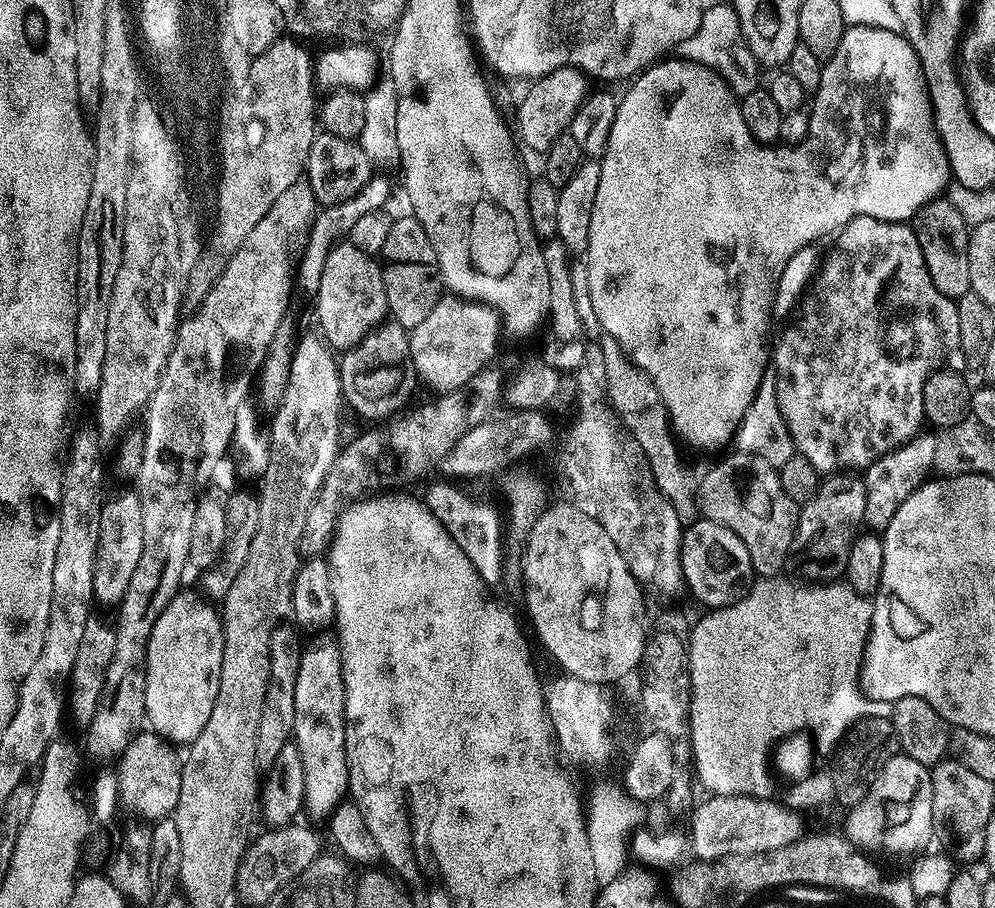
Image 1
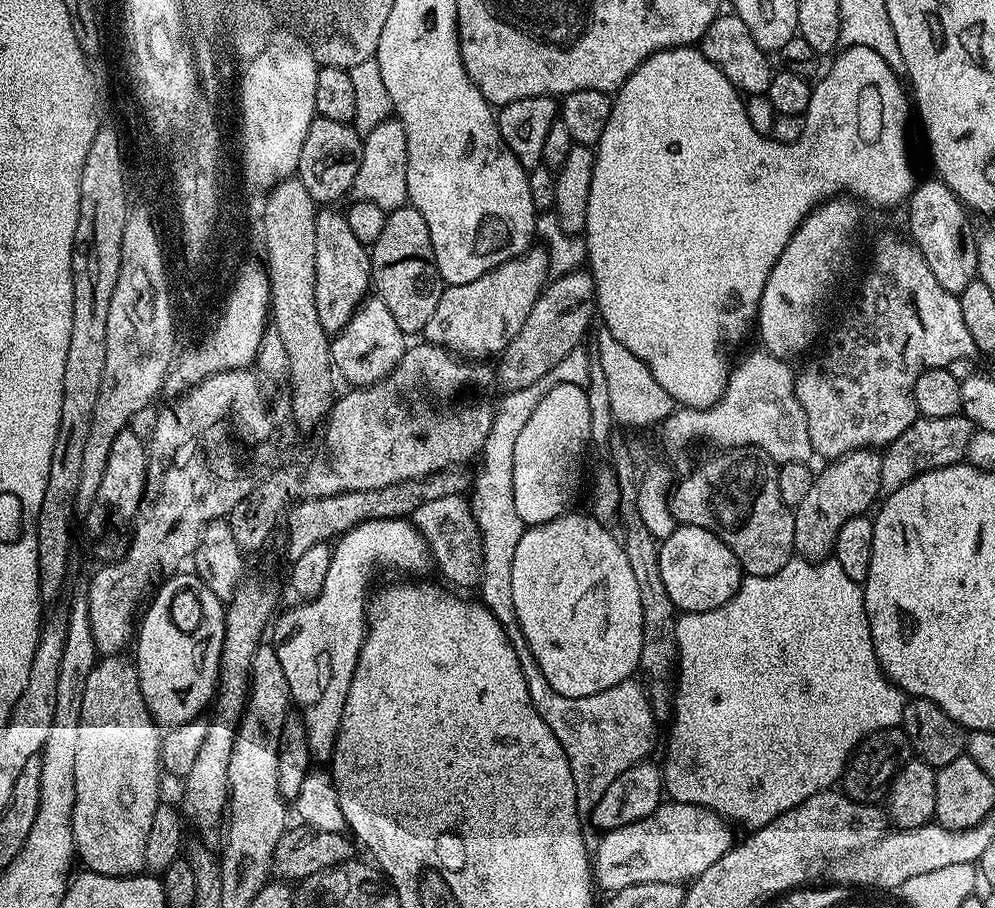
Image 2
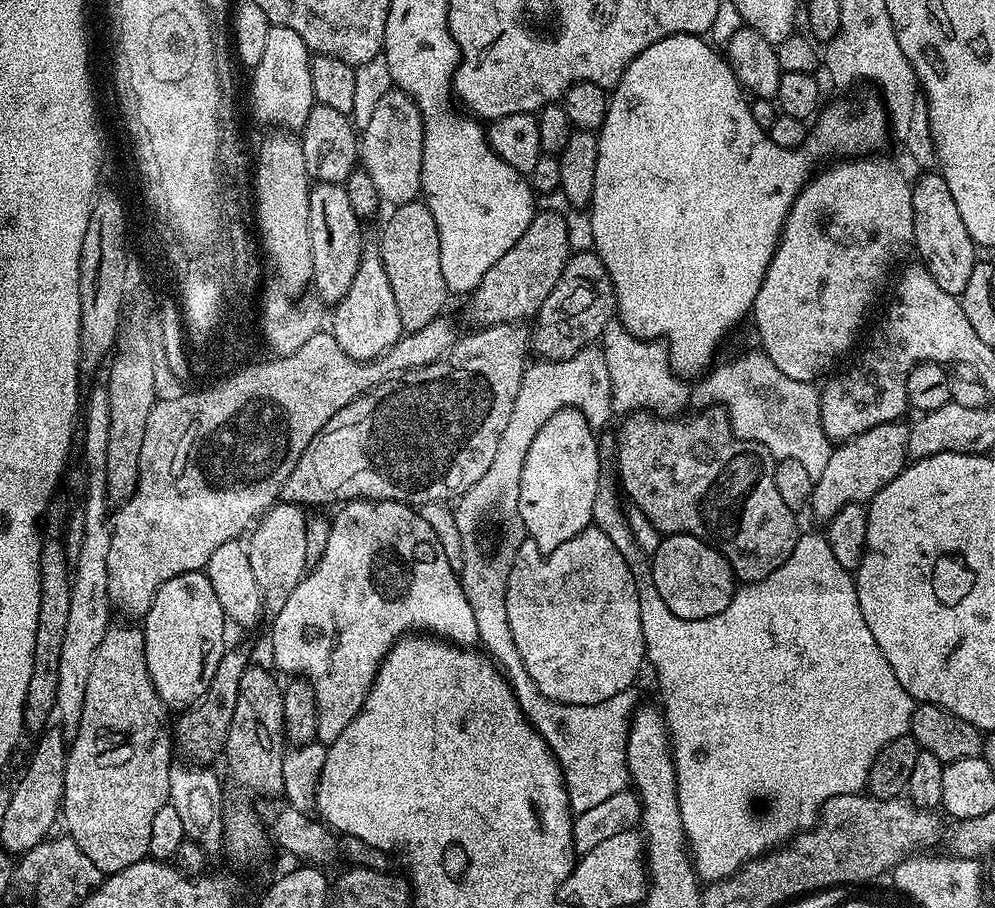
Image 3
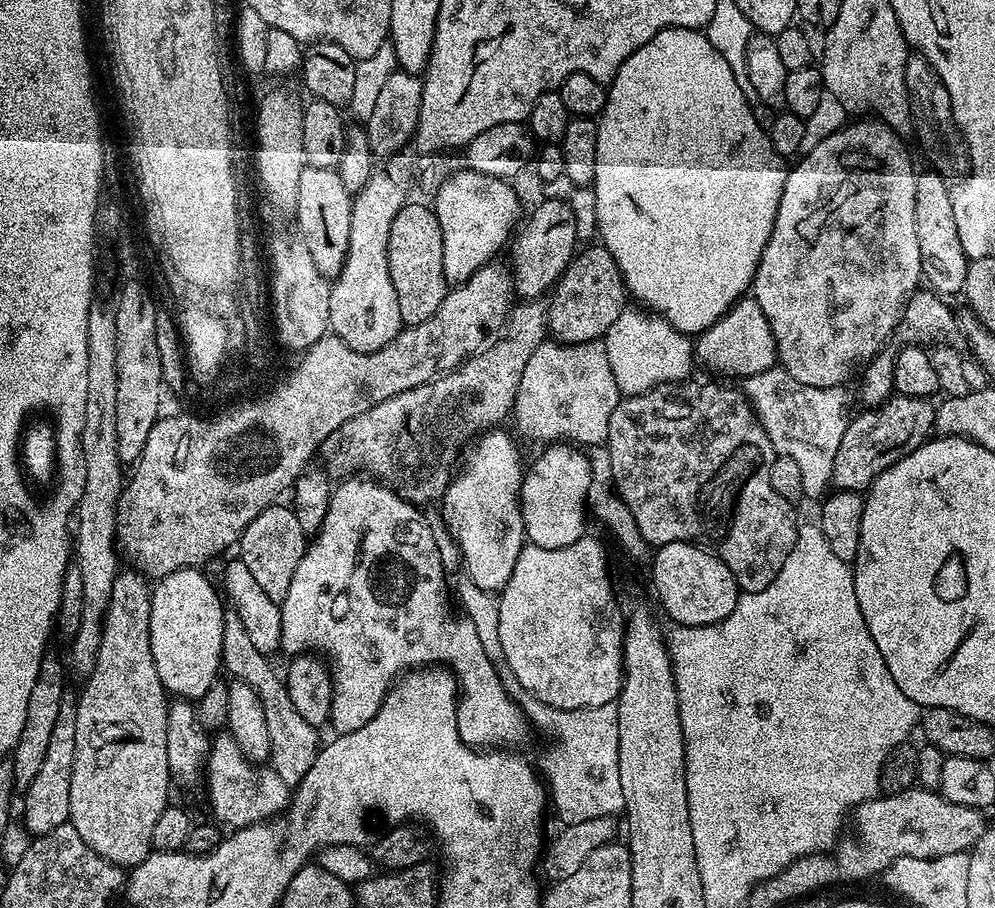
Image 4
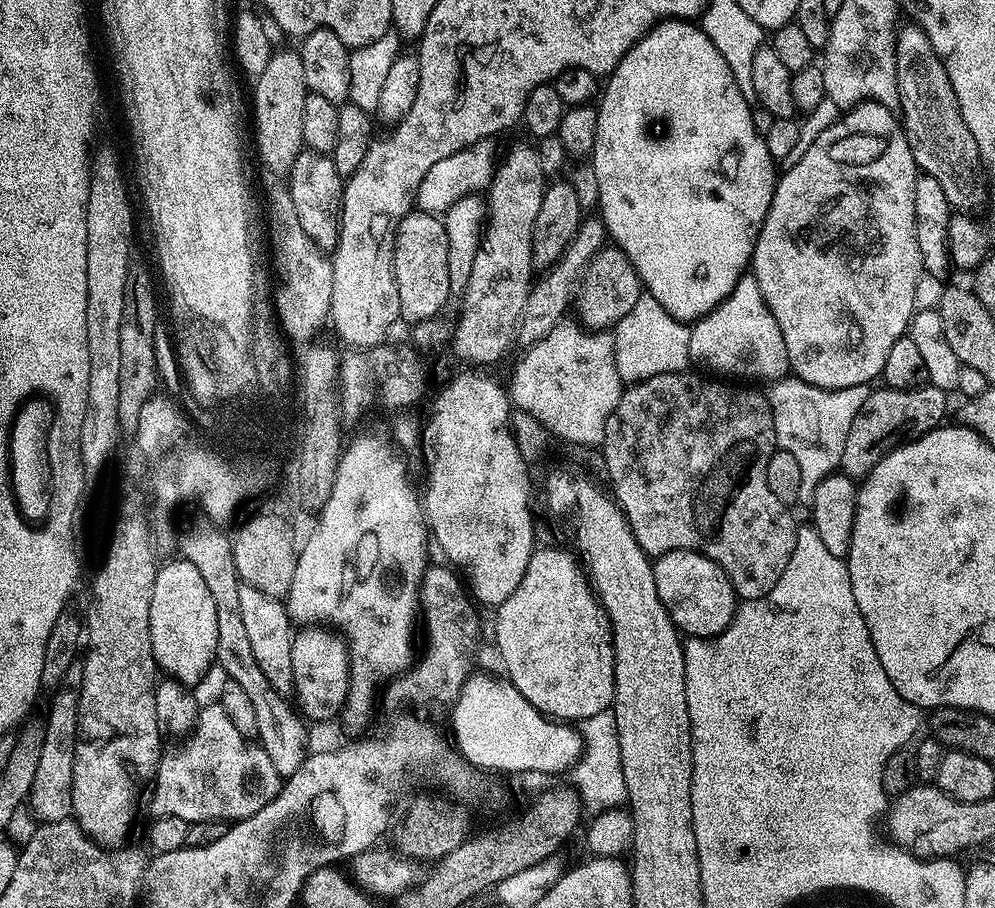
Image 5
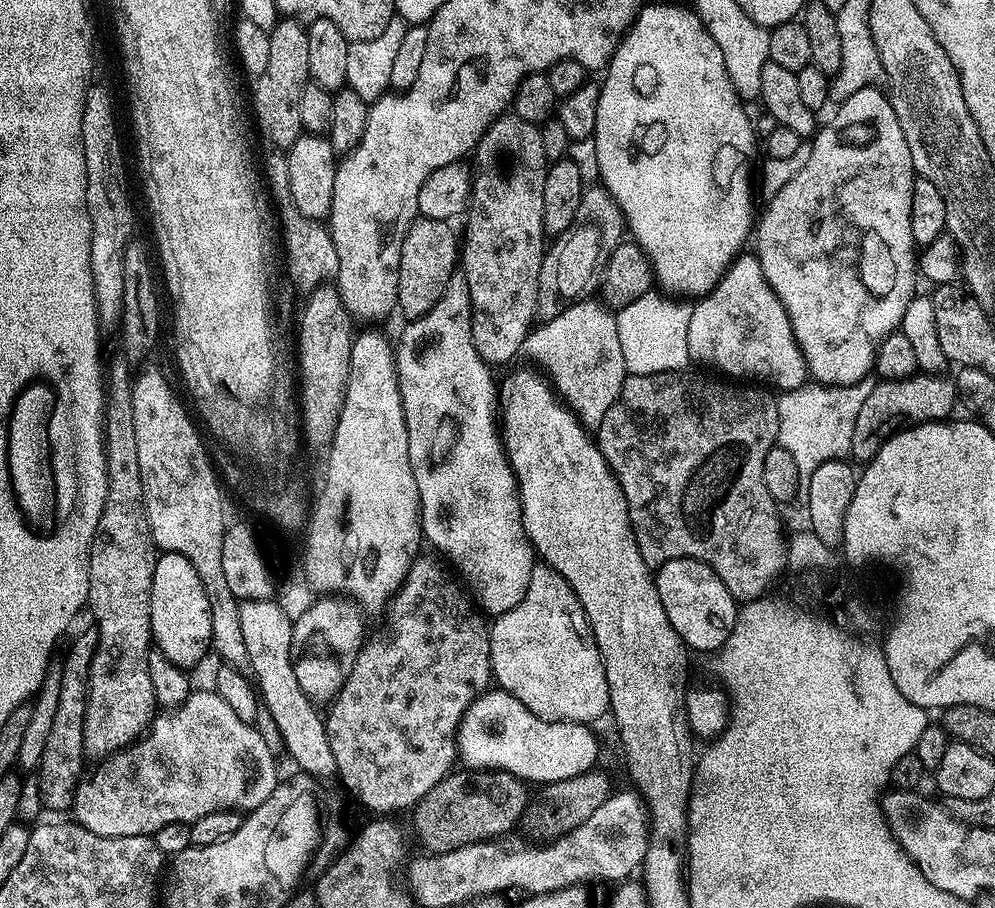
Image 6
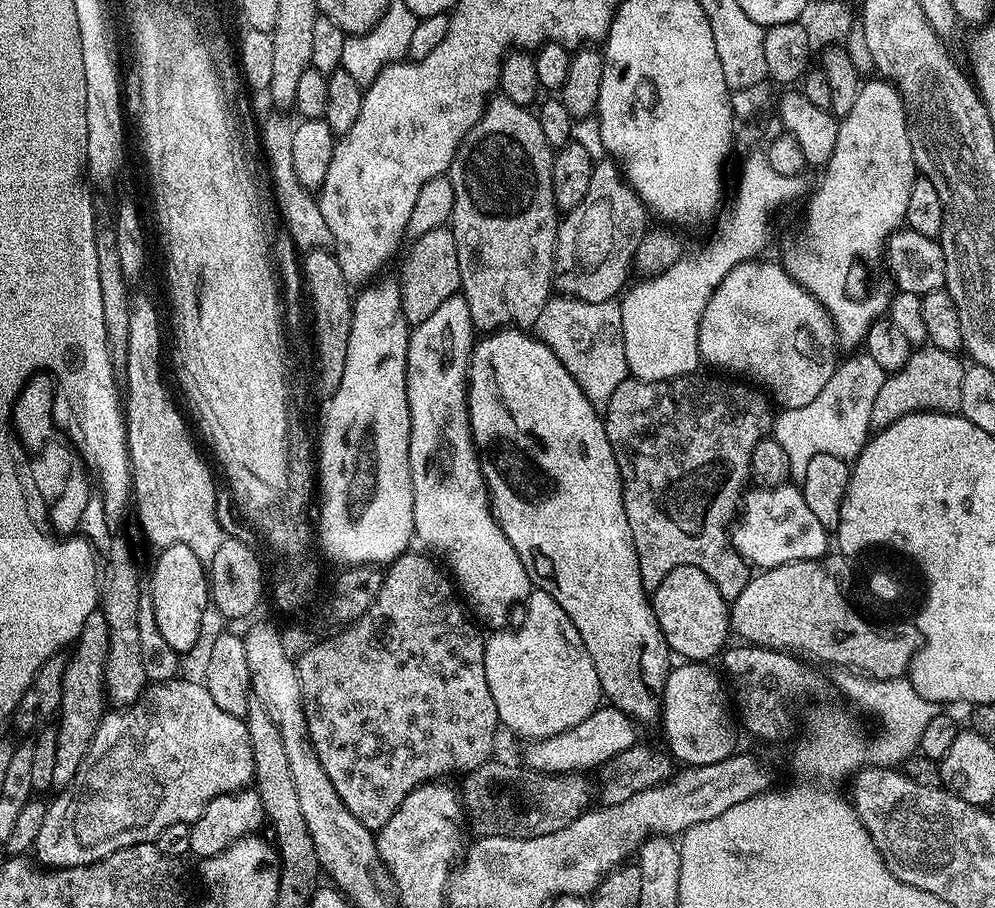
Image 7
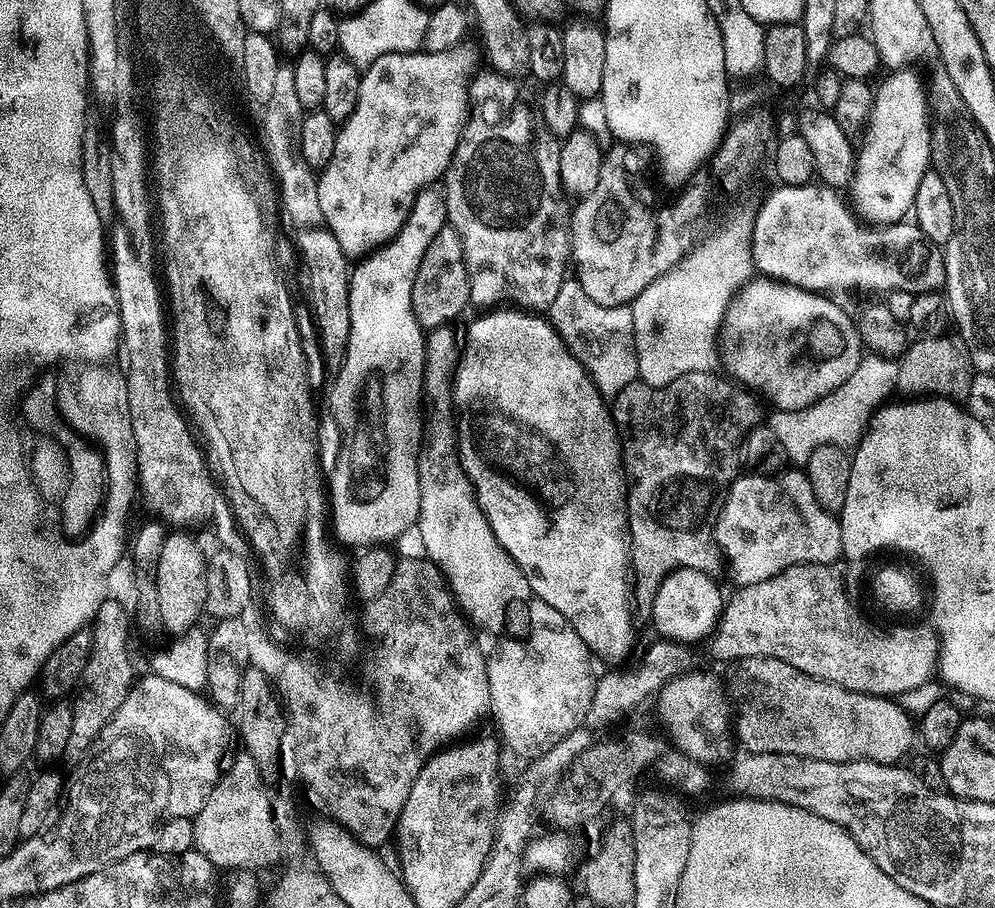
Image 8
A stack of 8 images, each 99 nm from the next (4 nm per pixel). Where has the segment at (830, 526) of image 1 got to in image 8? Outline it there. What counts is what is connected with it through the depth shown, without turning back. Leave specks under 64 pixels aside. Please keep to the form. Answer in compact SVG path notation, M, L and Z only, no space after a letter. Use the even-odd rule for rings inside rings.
M955 335L944 336L941 340L928 340L932 338L920 339L924 340L913 339L898 361L898 378L896 379L895 391L897 393L905 392L905 397L908 398L939 398L953 402L967 401L974 369L972 367L972 359L964 343Z

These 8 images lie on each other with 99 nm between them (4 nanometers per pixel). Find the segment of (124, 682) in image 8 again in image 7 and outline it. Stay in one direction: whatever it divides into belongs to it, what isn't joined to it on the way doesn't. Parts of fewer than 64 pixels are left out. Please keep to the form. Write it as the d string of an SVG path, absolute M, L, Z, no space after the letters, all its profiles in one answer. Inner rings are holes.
M97 610L90 614L90 618L86 618L86 622L82 622L82 630L71 645L68 665L62 678L62 702L58 709L60 724L55 725L57 750L53 782L57 789L67 788L74 774L78 774L78 766L82 766L84 755L90 750L94 734L106 711L104 667L109 642L110 630L106 626L106 618L103 612Z

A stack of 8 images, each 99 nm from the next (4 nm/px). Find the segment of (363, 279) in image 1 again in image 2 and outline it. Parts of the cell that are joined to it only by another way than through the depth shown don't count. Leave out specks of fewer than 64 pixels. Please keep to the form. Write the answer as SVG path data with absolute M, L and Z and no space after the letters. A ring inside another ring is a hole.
M324 206L316 213L318 247L314 258L314 306L318 306L318 322L329 334L341 332L364 303L372 288L372 257L369 249L350 231L343 211Z

